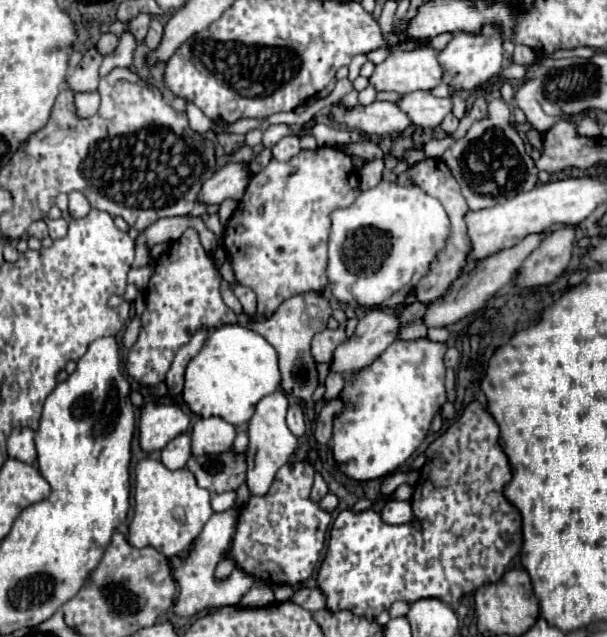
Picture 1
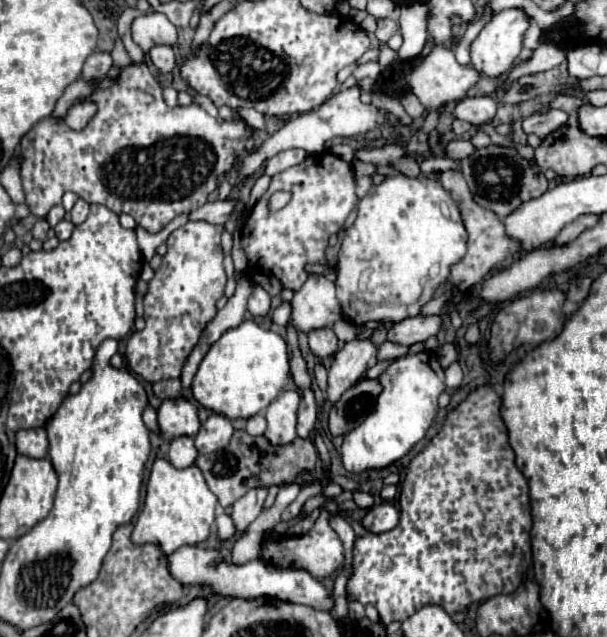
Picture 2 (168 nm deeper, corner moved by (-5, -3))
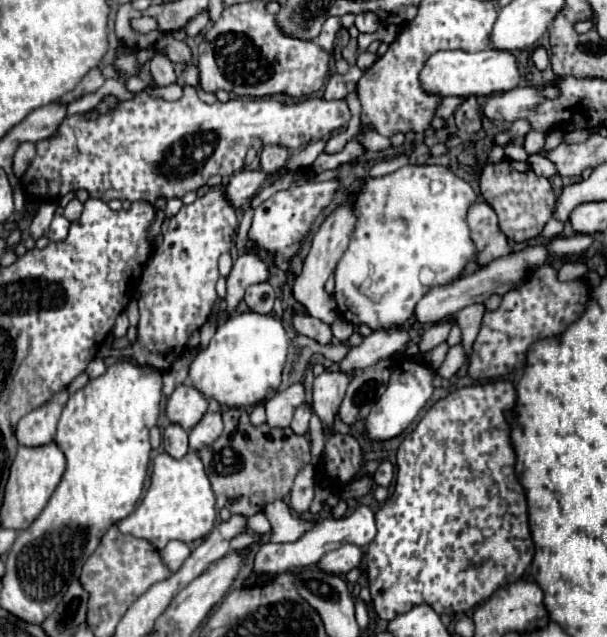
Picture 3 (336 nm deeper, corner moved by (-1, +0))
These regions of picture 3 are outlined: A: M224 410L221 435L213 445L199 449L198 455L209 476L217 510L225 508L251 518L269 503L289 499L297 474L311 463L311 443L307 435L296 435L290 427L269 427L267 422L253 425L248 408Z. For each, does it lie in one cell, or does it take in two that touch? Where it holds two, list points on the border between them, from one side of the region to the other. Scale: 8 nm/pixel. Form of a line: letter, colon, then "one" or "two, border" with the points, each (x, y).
A: one

